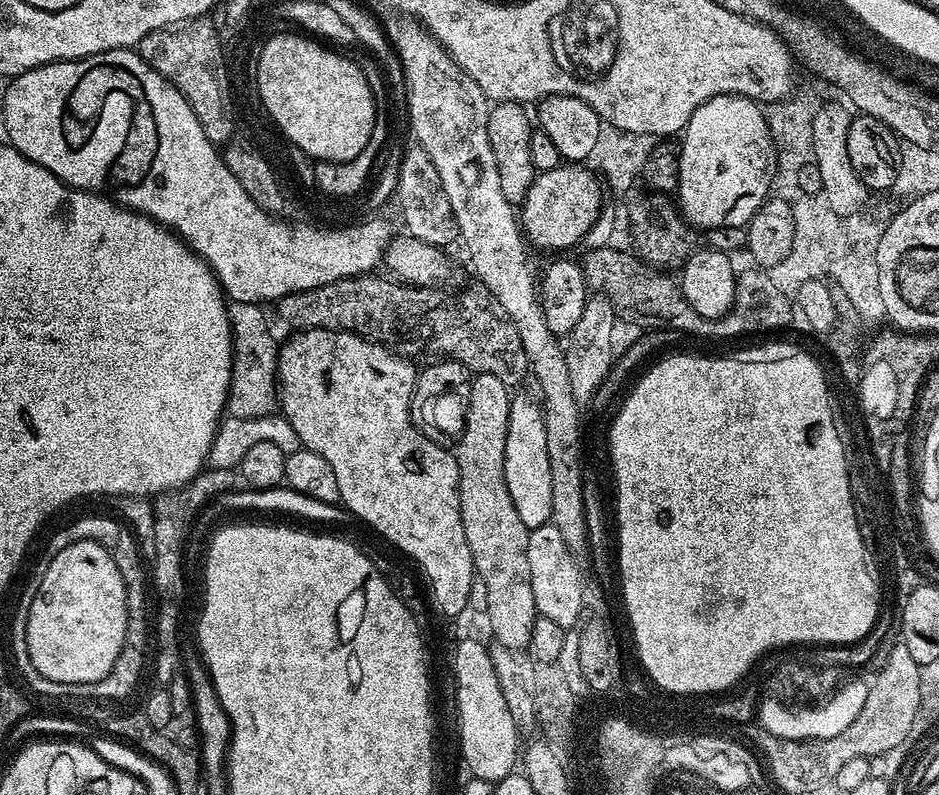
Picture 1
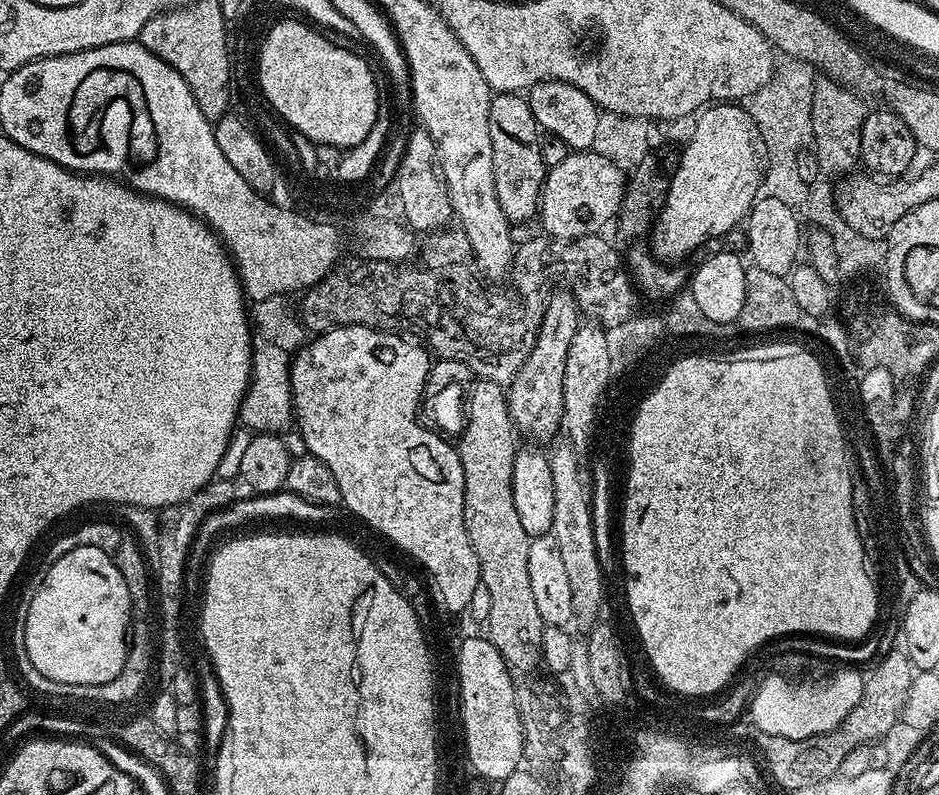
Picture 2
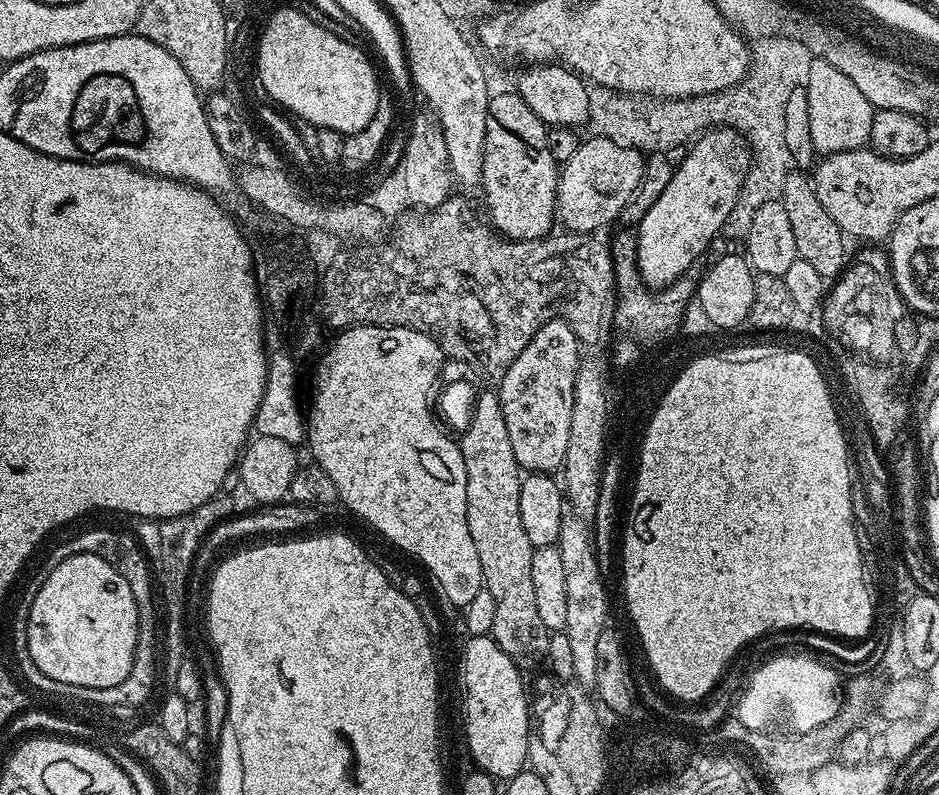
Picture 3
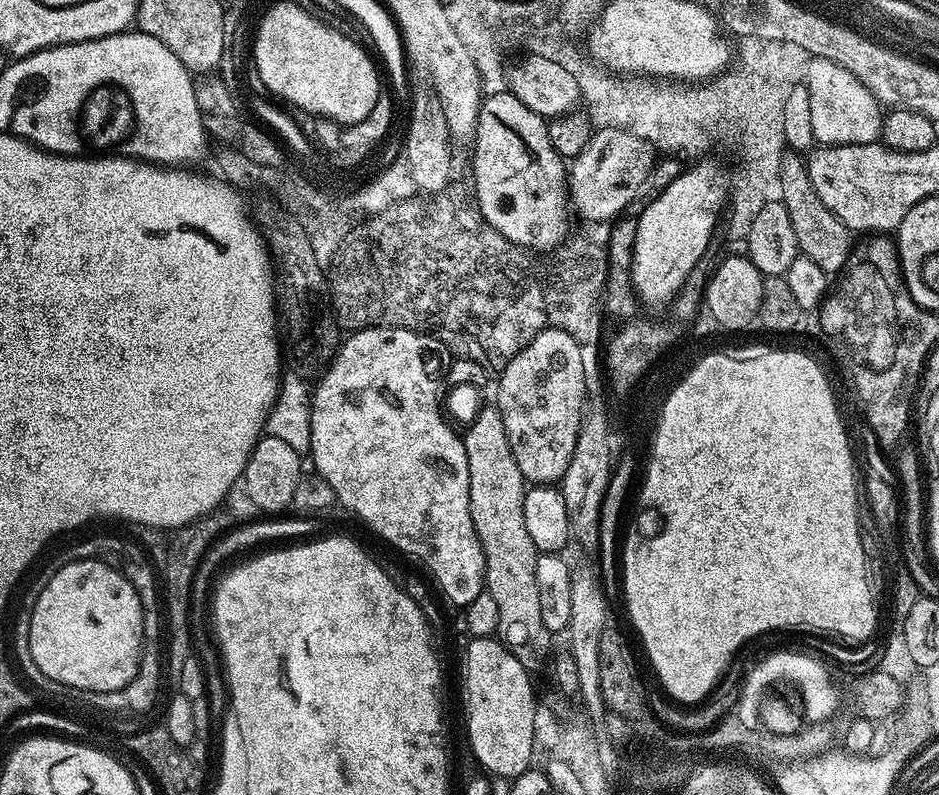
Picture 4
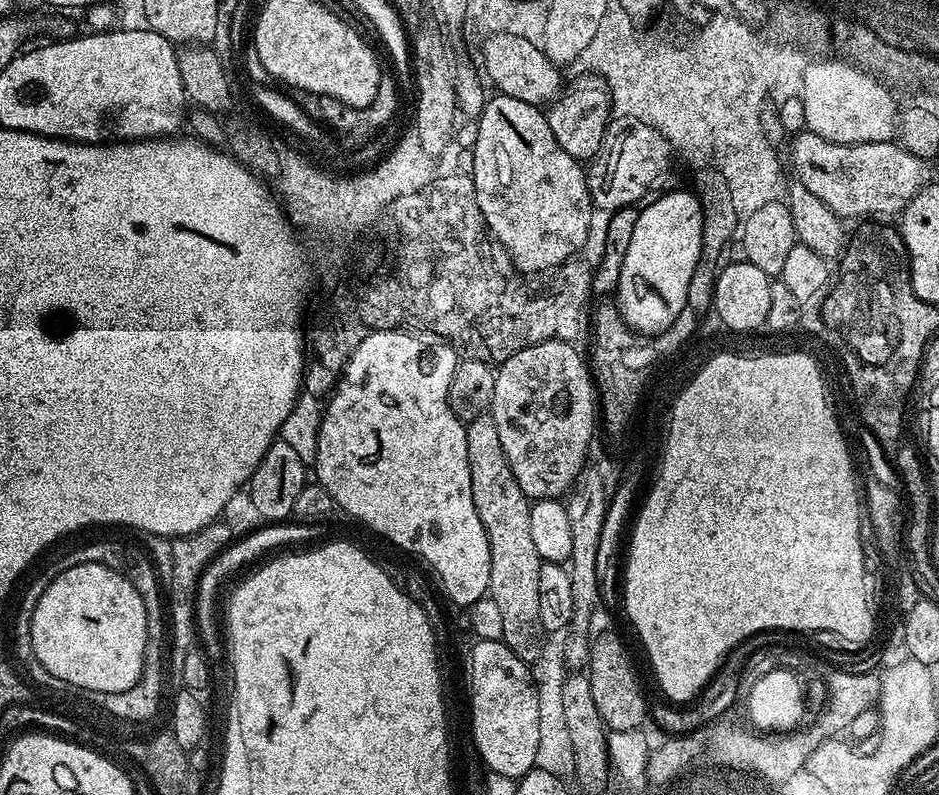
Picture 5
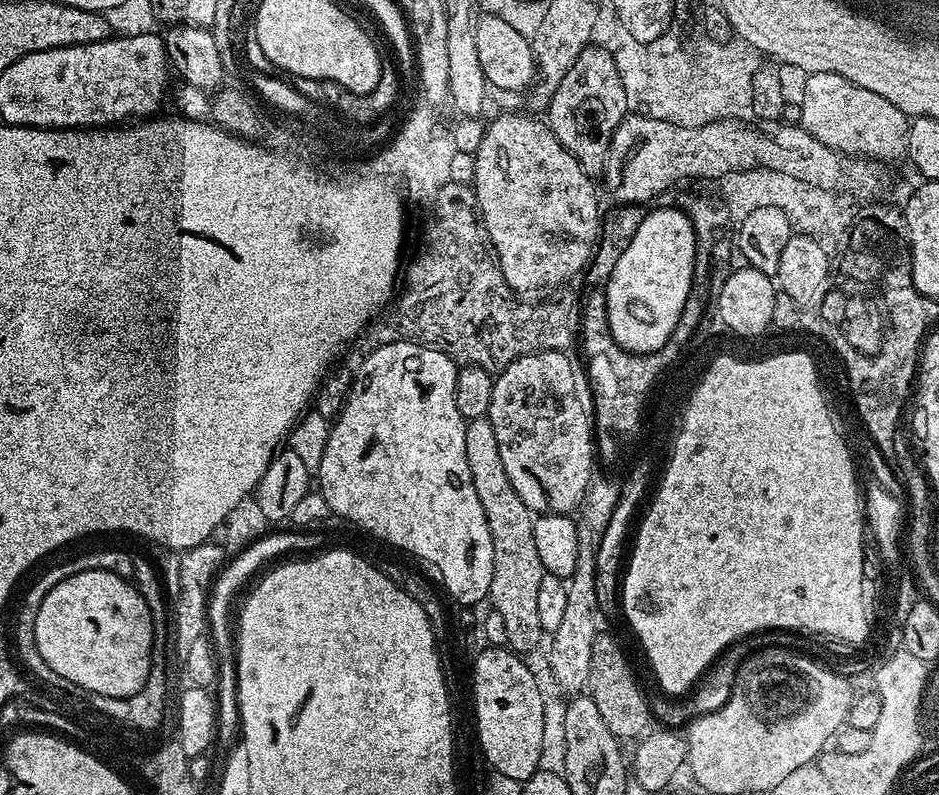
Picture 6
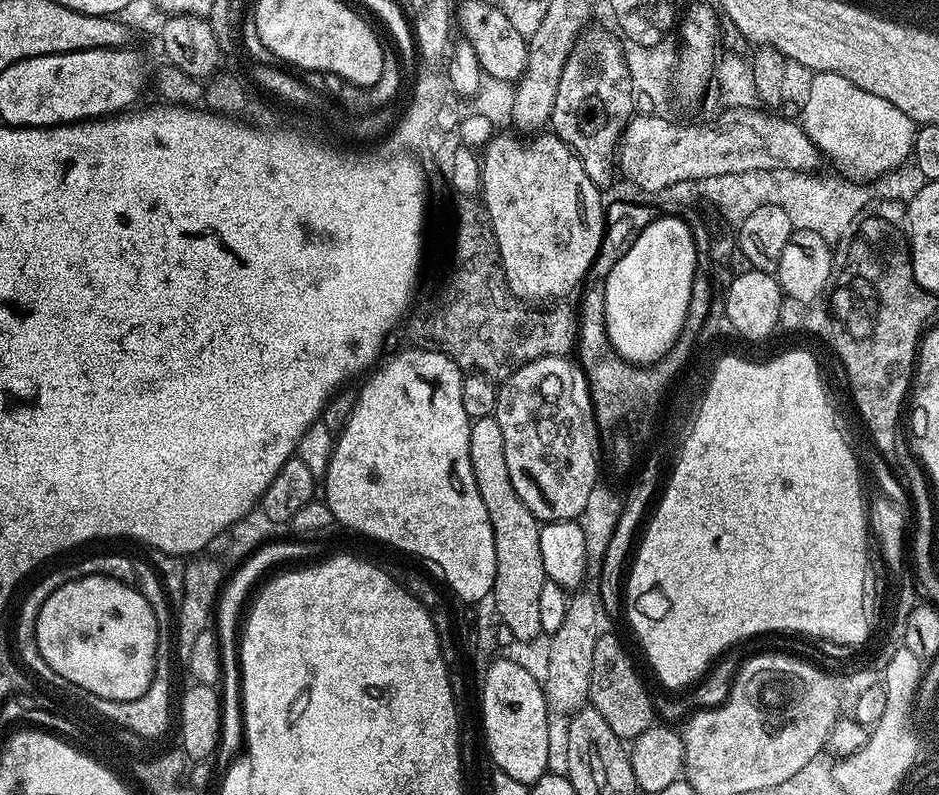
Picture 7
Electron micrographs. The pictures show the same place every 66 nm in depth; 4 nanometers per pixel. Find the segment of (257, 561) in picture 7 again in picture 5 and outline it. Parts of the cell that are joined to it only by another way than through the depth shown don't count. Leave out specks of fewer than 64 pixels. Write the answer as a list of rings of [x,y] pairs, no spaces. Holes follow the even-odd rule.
[[[272,522],[267,526],[257,528],[255,532],[249,533],[240,539],[232,541],[229,546],[224,548],[215,555],[215,559],[211,564],[206,567],[198,587],[198,608],[199,611],[195,613],[195,623],[198,625],[199,631],[204,631],[204,640],[208,643],[207,651],[209,653],[221,651],[222,648],[222,624],[216,621],[216,611],[221,611],[222,604],[216,599],[220,596],[220,587],[227,582],[231,576],[239,577],[247,564],[255,565],[261,558],[267,557],[269,554],[275,553],[277,550],[288,550],[293,546],[304,546],[309,543],[308,539],[311,538],[312,532],[307,523],[304,522]],[[305,543],[305,544],[304,544]],[[291,544],[296,544],[292,545]],[[289,547],[289,548],[288,548]],[[275,548],[280,548],[276,549]],[[273,551],[273,552],[272,552]],[[267,552],[272,552],[268,553]],[[265,555],[265,556],[264,556]],[[259,556],[264,556],[260,557]],[[257,559],[257,560],[256,560]],[[256,560],[256,561],[255,561]],[[241,571],[241,572],[240,572]],[[240,572],[240,573],[239,573]],[[212,651],[212,652],[211,652]]]

